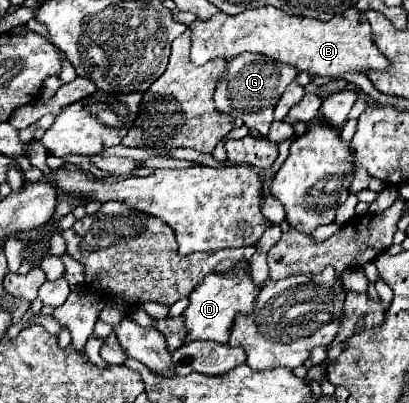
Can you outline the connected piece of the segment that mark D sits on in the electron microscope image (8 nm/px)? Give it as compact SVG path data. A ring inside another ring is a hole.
M239 266L231 278L223 274L207 274L207 278L203 278L203 282L189 294L189 306L183 310L183 320L187 328L187 336L183 342L187 344L193 340L213 340L225 344L229 340L235 314L249 314L259 290L261 288L253 284L251 276L243 272L243 266Z

